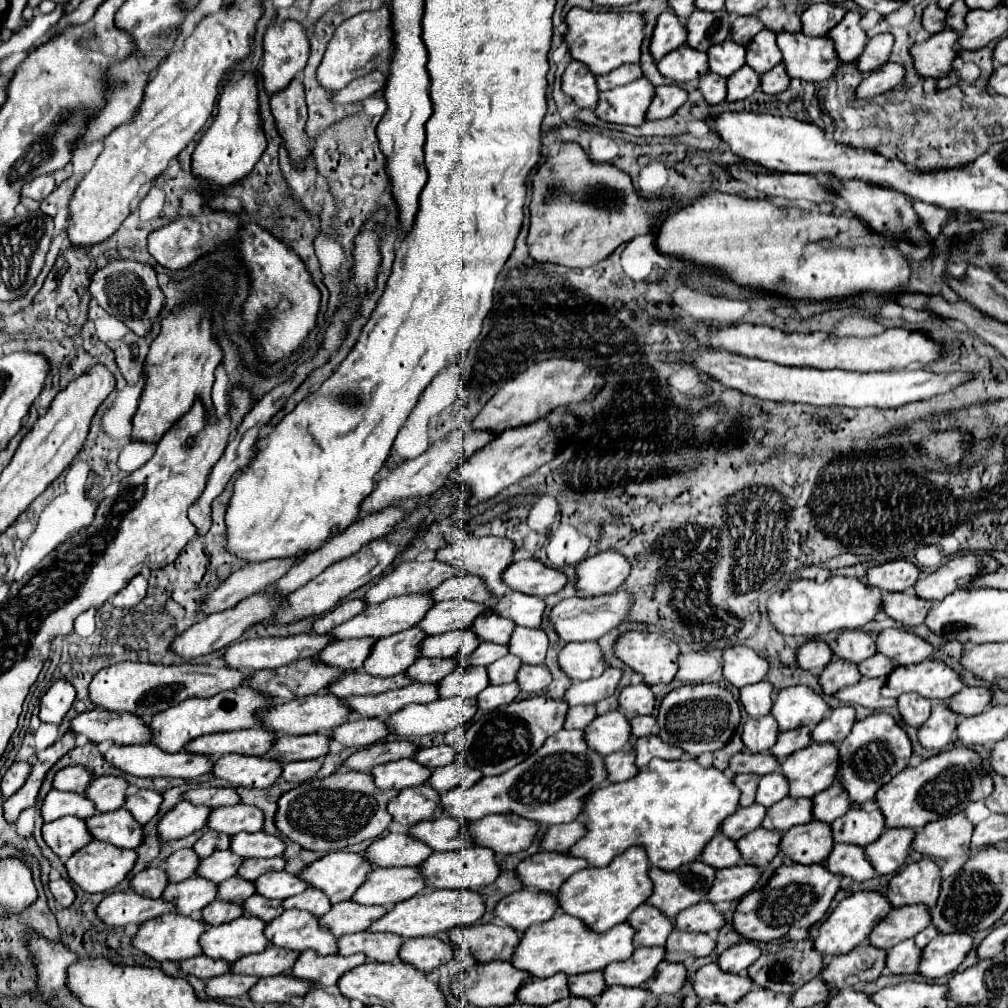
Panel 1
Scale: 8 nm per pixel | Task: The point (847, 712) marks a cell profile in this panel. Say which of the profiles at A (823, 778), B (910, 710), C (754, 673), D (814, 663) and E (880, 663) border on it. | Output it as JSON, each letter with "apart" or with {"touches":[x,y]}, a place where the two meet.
{"A":{"touches":[825,742]},"B":"apart","C":"apart","D":"apart","E":"apart"}

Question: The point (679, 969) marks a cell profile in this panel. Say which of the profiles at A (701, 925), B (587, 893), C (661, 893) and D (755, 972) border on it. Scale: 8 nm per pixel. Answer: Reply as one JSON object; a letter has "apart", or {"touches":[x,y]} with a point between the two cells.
{"A":"apart","B":"apart","C":"apart","D":"apart"}

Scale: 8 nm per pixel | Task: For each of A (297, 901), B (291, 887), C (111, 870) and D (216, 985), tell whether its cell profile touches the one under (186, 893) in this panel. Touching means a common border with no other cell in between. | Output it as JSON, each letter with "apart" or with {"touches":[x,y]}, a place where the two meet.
{"A":"apart","B":"apart","C":"apart","D":"apart"}

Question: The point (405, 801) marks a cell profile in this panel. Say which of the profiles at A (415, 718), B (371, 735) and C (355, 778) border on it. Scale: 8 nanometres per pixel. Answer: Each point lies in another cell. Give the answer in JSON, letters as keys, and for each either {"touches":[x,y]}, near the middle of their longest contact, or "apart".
{"A":"apart","B":"apart","C":{"touches":[388,805]}}

